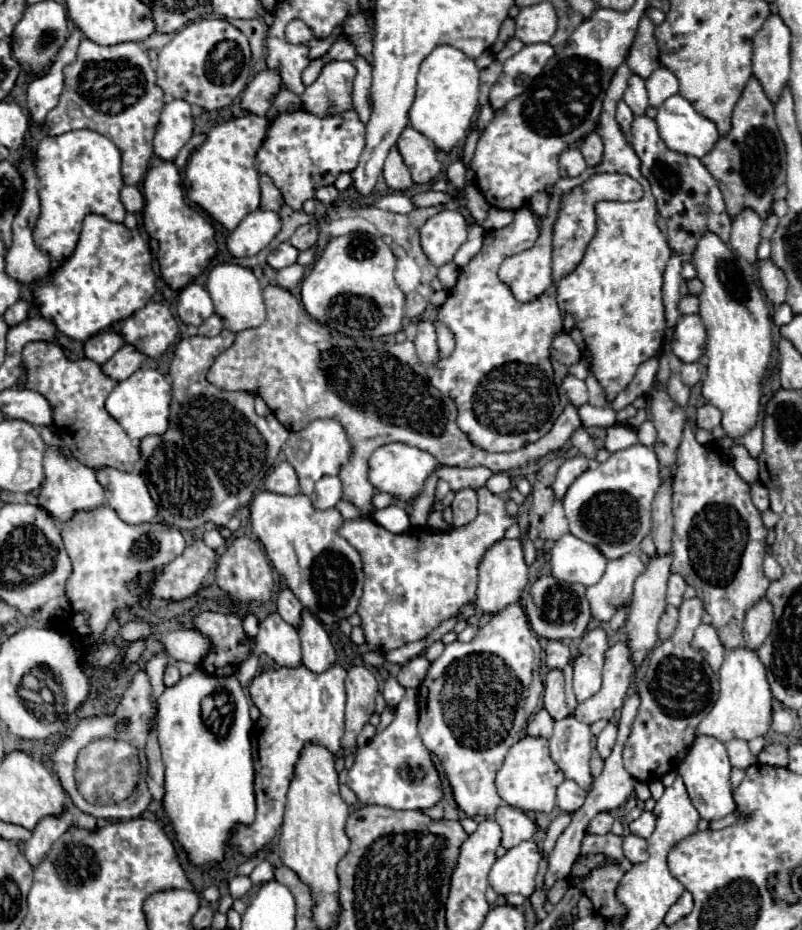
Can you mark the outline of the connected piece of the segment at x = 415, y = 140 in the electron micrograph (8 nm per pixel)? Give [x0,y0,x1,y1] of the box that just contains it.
[396,126,442,184]

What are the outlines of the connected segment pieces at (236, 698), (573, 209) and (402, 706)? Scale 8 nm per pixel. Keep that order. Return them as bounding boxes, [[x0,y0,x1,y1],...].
[[158,668,256,870],[552,174,642,280],[346,688,444,810]]

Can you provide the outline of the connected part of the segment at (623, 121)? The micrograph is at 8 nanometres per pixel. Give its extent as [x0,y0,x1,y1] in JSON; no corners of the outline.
[616,100,634,134]

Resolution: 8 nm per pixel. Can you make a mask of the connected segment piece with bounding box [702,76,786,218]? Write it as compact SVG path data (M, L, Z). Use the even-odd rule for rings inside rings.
M752 76L734 108L730 132L718 140L716 148L702 158L702 164L718 182L726 212L736 216L740 208L752 208L766 218L772 212L772 194L786 178L786 148L774 122L774 106L762 84Z

